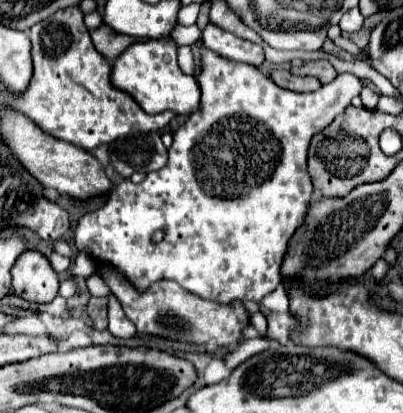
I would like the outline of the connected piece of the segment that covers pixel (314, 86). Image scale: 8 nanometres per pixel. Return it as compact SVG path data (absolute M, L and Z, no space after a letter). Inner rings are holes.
M275 71L271 75L273 83L277 83L279 87L283 89L289 89L289 91L297 91L297 93L307 93L307 91L317 91L321 87L319 79L317 77L299 77L299 75L293 75L289 71Z

